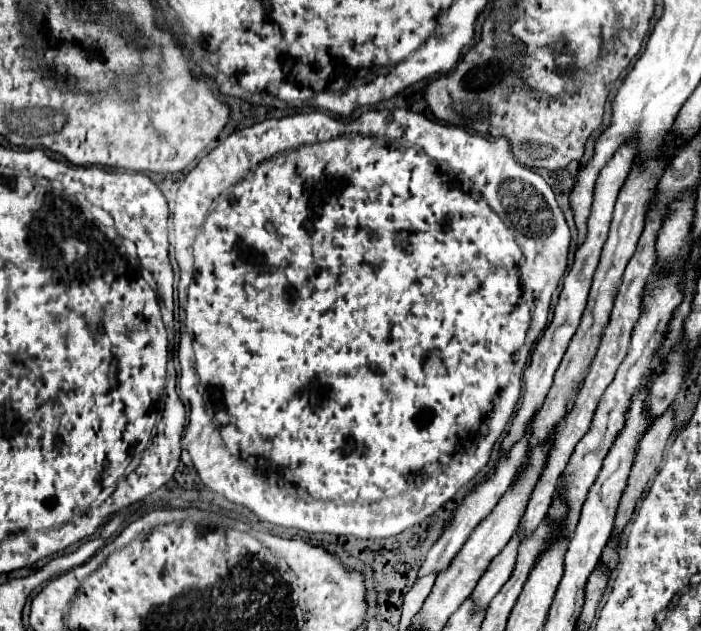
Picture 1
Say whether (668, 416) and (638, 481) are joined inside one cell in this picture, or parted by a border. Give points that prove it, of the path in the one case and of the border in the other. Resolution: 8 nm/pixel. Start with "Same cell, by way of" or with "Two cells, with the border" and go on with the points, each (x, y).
Same cell, by way of (649, 449)

